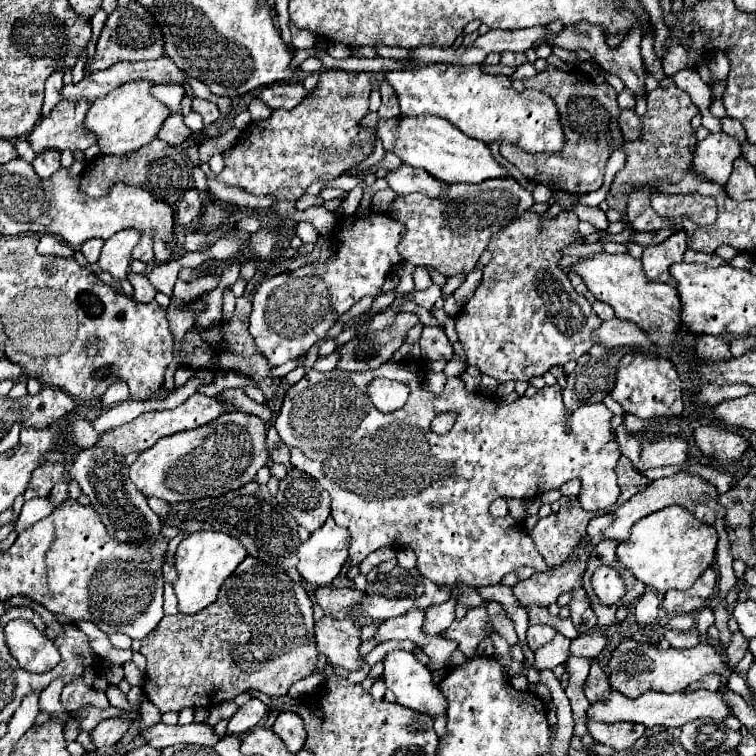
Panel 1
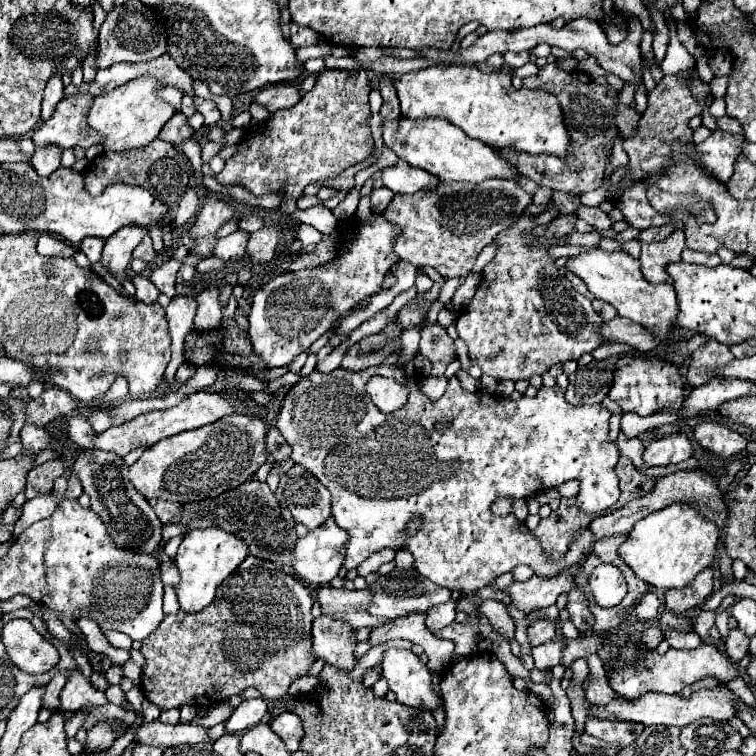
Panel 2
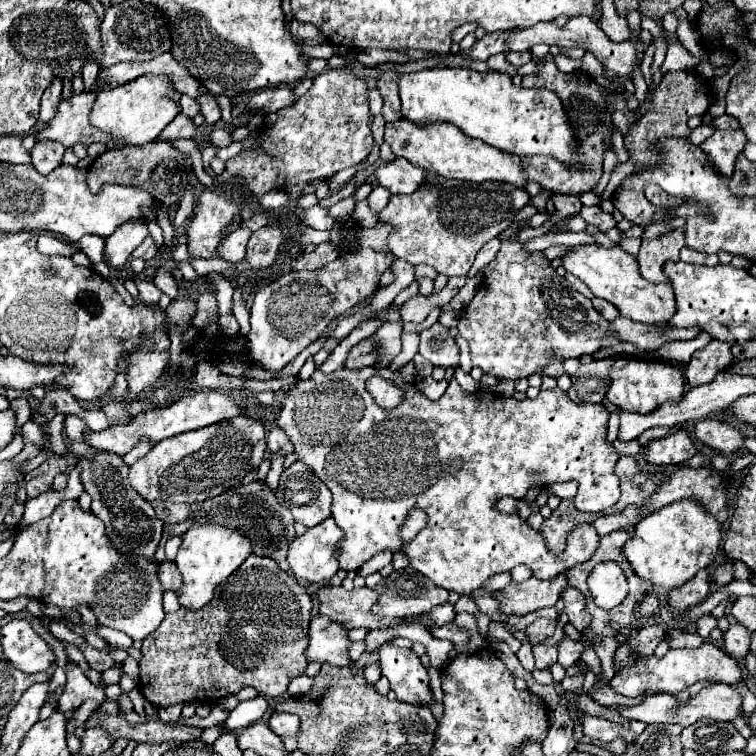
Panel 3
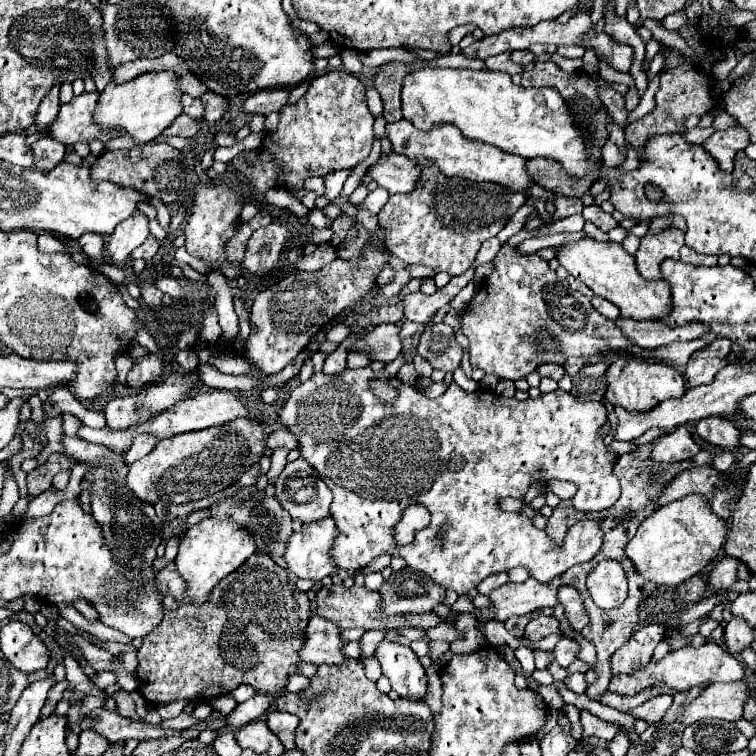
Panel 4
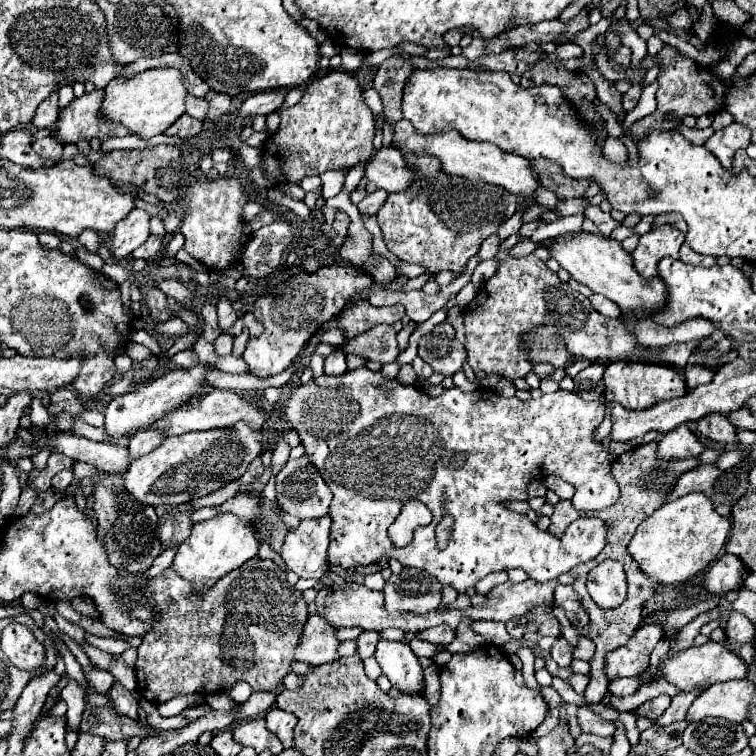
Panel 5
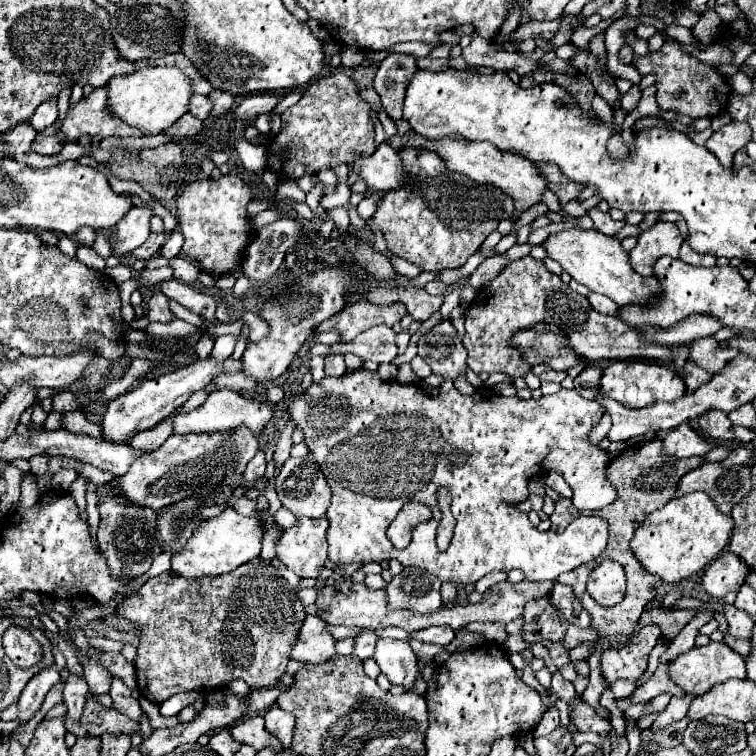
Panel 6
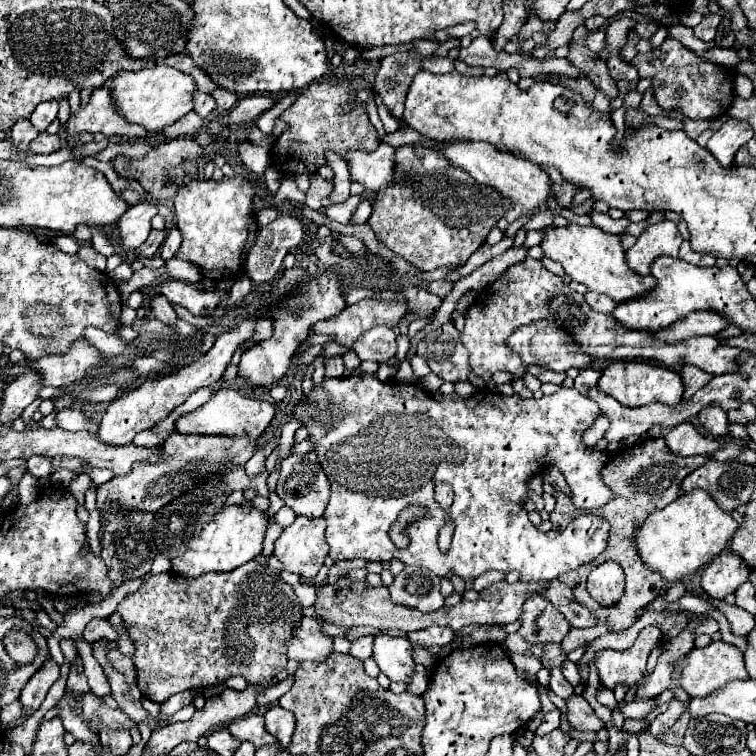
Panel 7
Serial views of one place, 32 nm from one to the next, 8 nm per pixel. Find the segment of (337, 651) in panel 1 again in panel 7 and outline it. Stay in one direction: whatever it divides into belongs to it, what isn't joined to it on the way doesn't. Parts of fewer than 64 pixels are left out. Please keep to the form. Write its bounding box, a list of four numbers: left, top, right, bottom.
[288,616,332,662]

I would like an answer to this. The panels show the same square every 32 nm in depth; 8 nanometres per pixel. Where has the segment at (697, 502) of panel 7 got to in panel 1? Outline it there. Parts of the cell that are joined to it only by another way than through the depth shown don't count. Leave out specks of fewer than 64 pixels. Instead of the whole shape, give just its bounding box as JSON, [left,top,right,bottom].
[618,506,718,592]

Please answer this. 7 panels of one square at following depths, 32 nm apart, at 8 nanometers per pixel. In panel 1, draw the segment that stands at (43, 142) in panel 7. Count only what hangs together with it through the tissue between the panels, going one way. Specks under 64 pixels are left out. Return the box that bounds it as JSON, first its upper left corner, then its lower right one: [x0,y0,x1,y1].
[32,148,60,178]

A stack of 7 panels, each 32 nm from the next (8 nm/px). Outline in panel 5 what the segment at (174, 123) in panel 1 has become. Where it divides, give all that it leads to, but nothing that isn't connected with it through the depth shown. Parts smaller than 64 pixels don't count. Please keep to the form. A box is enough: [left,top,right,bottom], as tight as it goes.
[164,114,202,138]

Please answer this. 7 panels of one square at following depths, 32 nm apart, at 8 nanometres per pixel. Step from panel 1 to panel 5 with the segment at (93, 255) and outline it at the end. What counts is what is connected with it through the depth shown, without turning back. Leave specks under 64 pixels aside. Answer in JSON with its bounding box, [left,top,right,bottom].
[76,230,100,252]

